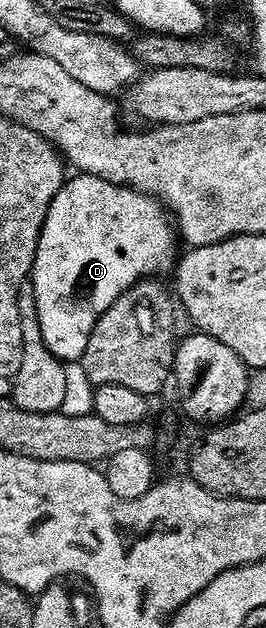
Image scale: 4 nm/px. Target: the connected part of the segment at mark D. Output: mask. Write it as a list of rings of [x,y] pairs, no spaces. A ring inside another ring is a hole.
[[[66,181],[66,182],[63,182],[63,185],[62,185],[62,188],[61,188],[61,189],[60,189],[60,193],[59,193],[59,194],[58,194],[58,196],[57,196],[57,197],[56,197],[56,198],[55,198],[55,199],[54,199],[54,200],[53,200],[53,201],[52,201],[52,205],[51,205],[51,206],[50,206],[50,212],[49,212],[49,213],[48,213],[48,217],[47,217],[47,218],[46,218],[46,224],[45,224],[45,225],[44,225],[44,229],[43,229],[43,230],[42,230],[42,236],[41,236],[41,237],[40,237],[40,241],[39,241],[39,242],[38,242],[38,252],[37,252],[37,253],[36,253],[36,257],[35,257],[35,258],[34,258],[34,269],[33,269],[33,272],[32,272],[32,286],[33,286],[33,288],[34,288],[34,296],[35,296],[35,297],[36,297],[36,309],[37,309],[37,310],[38,310],[38,316],[39,316],[39,317],[40,317],[40,329],[41,329],[41,330],[42,330],[42,332],[43,332],[43,333],[44,333],[44,345],[48,345],[48,349],[49,349],[49,350],[50,350],[50,351],[51,351],[51,353],[53,353],[53,354],[54,354],[54,356],[55,356],[55,357],[57,357],[57,358],[58,358],[58,359],[60,359],[60,360],[62,360],[62,362],[63,362],[63,363],[65,363],[65,364],[67,364],[67,365],[73,365],[73,363],[74,363],[74,364],[77,364],[77,363],[78,363],[78,362],[79,362],[79,361],[81,361],[81,359],[82,359],[82,358],[83,358],[83,357],[84,357],[84,353],[85,353],[85,352],[86,352],[86,350],[87,350],[87,349],[88,349],[88,341],[89,341],[89,340],[90,340],[90,338],[91,338],[91,337],[92,337],[92,333],[93,333],[93,332],[94,332],[94,330],[95,330],[95,329],[96,329],[96,325],[97,325],[97,324],[98,324],[98,322],[99,322],[99,321],[100,321],[100,317],[101,317],[101,316],[102,316],[102,315],[103,315],[103,314],[104,314],[104,313],[108,313],[108,309],[109,309],[109,308],[110,308],[110,306],[112,306],[112,304],[114,304],[114,302],[115,302],[115,301],[117,301],[117,300],[118,300],[118,299],[119,299],[119,298],[120,298],[120,297],[121,297],[121,296],[122,296],[122,295],[123,295],[123,294],[124,294],[124,293],[125,293],[125,291],[131,291],[131,290],[132,290],[132,289],[133,289],[133,288],[134,288],[134,286],[135,286],[135,285],[137,285],[137,283],[141,283],[141,282],[143,282],[143,281],[150,281],[150,280],[153,280],[153,279],[154,279],[154,278],[155,278],[155,276],[158,276],[158,275],[166,275],[166,274],[168,274],[168,273],[169,273],[169,271],[170,271],[170,274],[171,274],[171,272],[173,272],[173,271],[174,271],[174,270],[175,270],[175,267],[176,267],[176,260],[177,260],[177,259],[178,259],[178,258],[179,258],[179,255],[180,255],[180,250],[179,250],[179,251],[178,251],[178,247],[179,247],[179,248],[180,248],[180,239],[179,239],[179,236],[178,236],[178,235],[177,235],[177,234],[176,234],[176,227],[175,227],[175,224],[174,224],[174,223],[173,223],[173,222],[172,222],[172,219],[171,219],[171,216],[170,216],[170,215],[169,215],[169,214],[168,214],[168,212],[167,212],[167,210],[166,210],[166,208],[165,208],[165,207],[163,207],[163,206],[162,206],[162,204],[161,204],[161,203],[159,203],[159,202],[158,202],[158,201],[157,201],[157,200],[155,200],[155,199],[152,199],[152,198],[147,198],[147,199],[146,199],[146,200],[145,200],[145,203],[146,203],[146,211],[145,211],[145,209],[144,209],[144,208],[142,208],[142,207],[141,207],[141,205],[140,205],[140,204],[138,204],[138,203],[137,203],[137,201],[138,201],[138,202],[139,202],[139,200],[138,200],[138,199],[137,199],[137,198],[135,198],[135,196],[134,196],[134,195],[133,195],[133,194],[130,194],[130,193],[126,193],[126,194],[122,194],[122,193],[119,193],[119,192],[118,192],[118,191],[117,191],[117,190],[114,190],[114,189],[111,189],[111,188],[110,188],[110,187],[109,187],[109,186],[106,186],[106,185],[102,185],[102,186],[99,186],[99,188],[100,188],[100,189],[99,189],[99,191],[97,191],[97,189],[96,189],[96,188],[94,188],[94,187],[93,187],[93,185],[94,185],[94,186],[95,186],[95,184],[94,184],[94,183],[93,183],[93,182],[90,182],[90,181],[82,181],[82,182],[86,182],[86,183],[70,183],[70,181]],[[146,231],[154,231],[154,271],[155,271],[155,273],[156,273],[156,274],[158,274],[158,275],[154,275],[154,271],[153,271],[153,269],[152,269],[152,268],[150,268],[150,255],[149,255],[149,251],[150,251],[150,239],[149,239],[149,237],[148,237],[148,236],[146,236]]]

